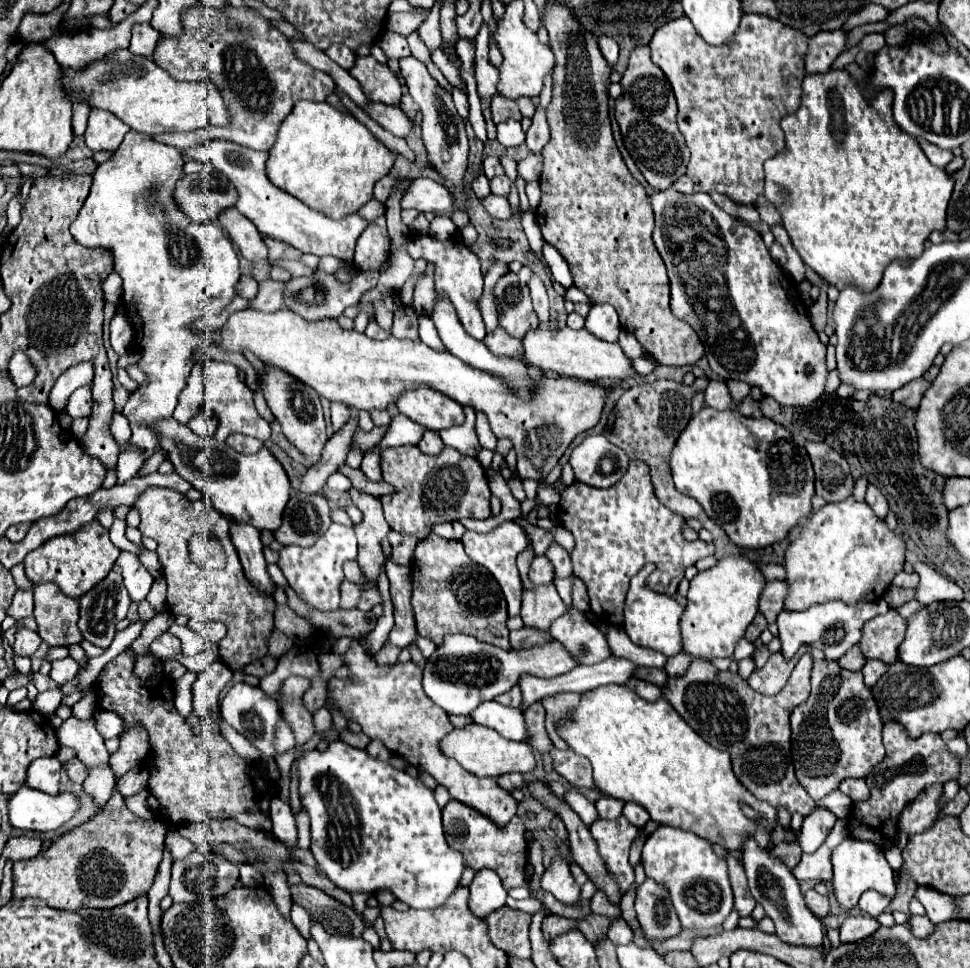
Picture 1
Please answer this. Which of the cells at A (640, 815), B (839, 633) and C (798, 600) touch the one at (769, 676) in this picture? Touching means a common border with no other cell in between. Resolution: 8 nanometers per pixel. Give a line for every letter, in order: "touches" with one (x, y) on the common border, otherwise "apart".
A: apart
B: touches (786, 659)
C: apart

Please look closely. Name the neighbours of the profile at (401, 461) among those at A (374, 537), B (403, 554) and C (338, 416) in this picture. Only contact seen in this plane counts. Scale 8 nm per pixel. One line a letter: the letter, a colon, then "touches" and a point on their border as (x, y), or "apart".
A: touches (383, 515)
B: touches (405, 534)
C: apart

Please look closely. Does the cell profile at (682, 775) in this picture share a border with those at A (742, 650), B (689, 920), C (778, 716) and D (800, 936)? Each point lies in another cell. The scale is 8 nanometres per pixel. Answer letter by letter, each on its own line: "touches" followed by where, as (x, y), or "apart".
A: apart
B: touches (687, 831)
C: touches (720, 750)
D: touches (756, 842)

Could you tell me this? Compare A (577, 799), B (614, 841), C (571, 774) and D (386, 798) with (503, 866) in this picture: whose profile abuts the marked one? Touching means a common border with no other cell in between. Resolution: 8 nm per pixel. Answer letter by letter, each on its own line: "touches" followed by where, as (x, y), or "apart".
A: apart
B: apart
C: apart
D: touches (447, 842)

